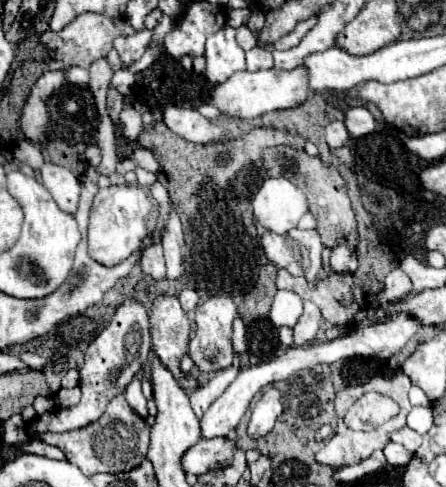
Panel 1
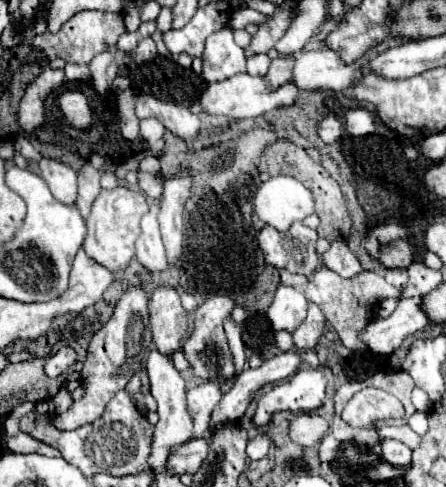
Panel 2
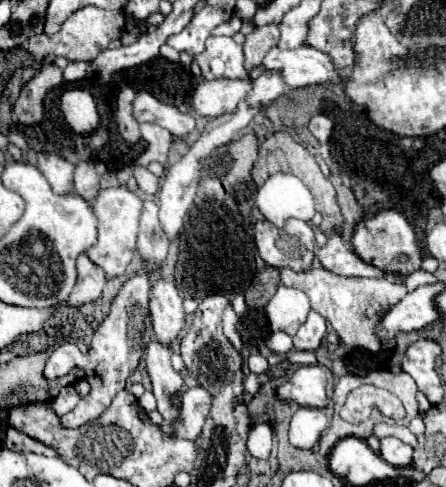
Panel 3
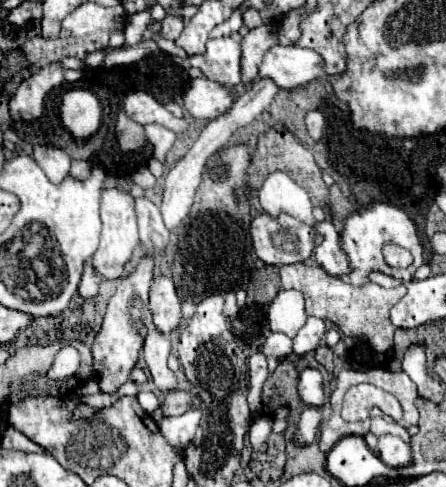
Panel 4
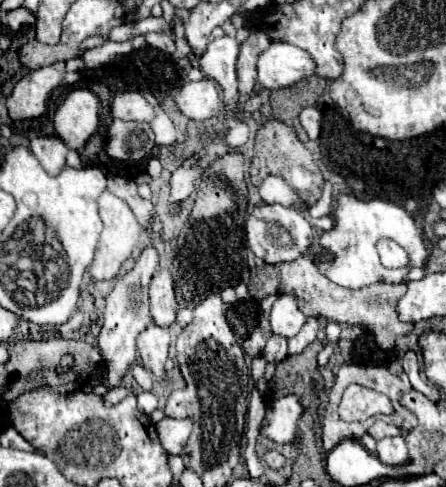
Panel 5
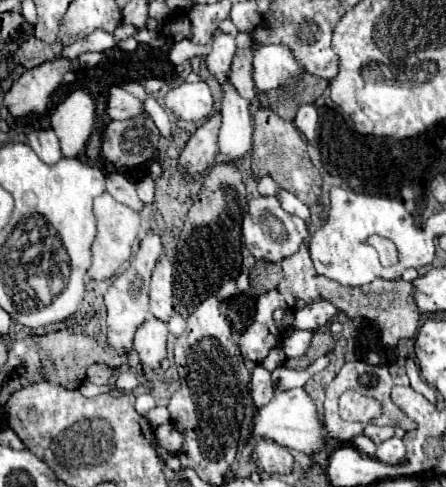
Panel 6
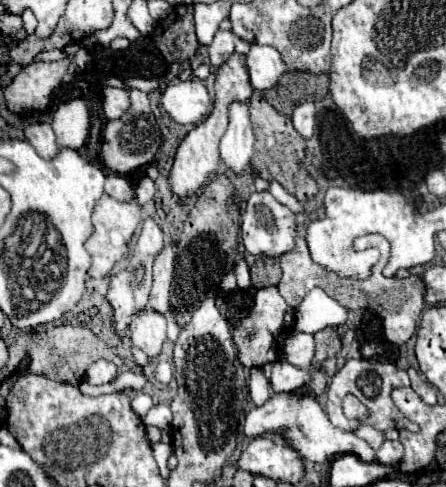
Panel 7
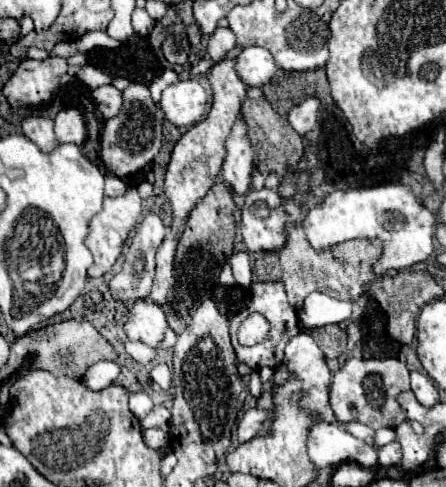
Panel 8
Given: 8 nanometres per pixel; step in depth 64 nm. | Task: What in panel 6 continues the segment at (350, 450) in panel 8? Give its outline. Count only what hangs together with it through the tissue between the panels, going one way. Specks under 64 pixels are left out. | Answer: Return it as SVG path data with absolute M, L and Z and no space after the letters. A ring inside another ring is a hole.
M294 388L288 392L276 392L274 398L266 406L262 406L254 412L252 432L262 436L262 438L270 438L270 440L274 440L286 448L300 450L306 456L316 456L322 450L332 452L332 450L340 448L340 444L356 444L356 448L360 448L360 452L364 452L366 456L374 456L374 452L376 452L374 442L366 436L356 436L356 440L328 440L328 432L324 432L324 424L320 422L316 404L304 388Z

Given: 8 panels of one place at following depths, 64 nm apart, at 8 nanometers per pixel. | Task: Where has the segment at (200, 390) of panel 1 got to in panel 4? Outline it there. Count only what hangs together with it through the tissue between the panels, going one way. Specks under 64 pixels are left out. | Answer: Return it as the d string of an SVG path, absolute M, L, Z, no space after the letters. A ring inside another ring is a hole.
M232 290L226 292L226 294L224 294L224 300L226 300L226 304L224 304L224 314L226 314L226 318L234 318L234 316L238 314L238 304L236 304L234 292L232 292ZM194 400L192 408L186 414L176 418L162 418L158 422L158 428L162 436L168 440L168 444L172 444L172 448L182 450L192 440L198 424L200 424L200 404L198 400Z

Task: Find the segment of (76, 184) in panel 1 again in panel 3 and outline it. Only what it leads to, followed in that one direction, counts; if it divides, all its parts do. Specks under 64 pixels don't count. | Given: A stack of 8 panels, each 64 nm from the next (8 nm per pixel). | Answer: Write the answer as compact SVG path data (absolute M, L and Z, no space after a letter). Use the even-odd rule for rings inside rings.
M38 152L38 168L46 176L46 180L50 182L50 186L56 194L64 194L74 188L74 182L72 182L74 164L68 162L66 158L62 158L60 154Z

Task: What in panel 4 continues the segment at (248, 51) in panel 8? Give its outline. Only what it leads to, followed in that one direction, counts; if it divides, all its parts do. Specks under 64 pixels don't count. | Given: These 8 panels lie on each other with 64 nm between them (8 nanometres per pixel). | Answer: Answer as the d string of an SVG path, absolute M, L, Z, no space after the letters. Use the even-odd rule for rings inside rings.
M272 46L260 64L260 78L270 78L278 88L296 88L320 78L322 58L300 46Z

